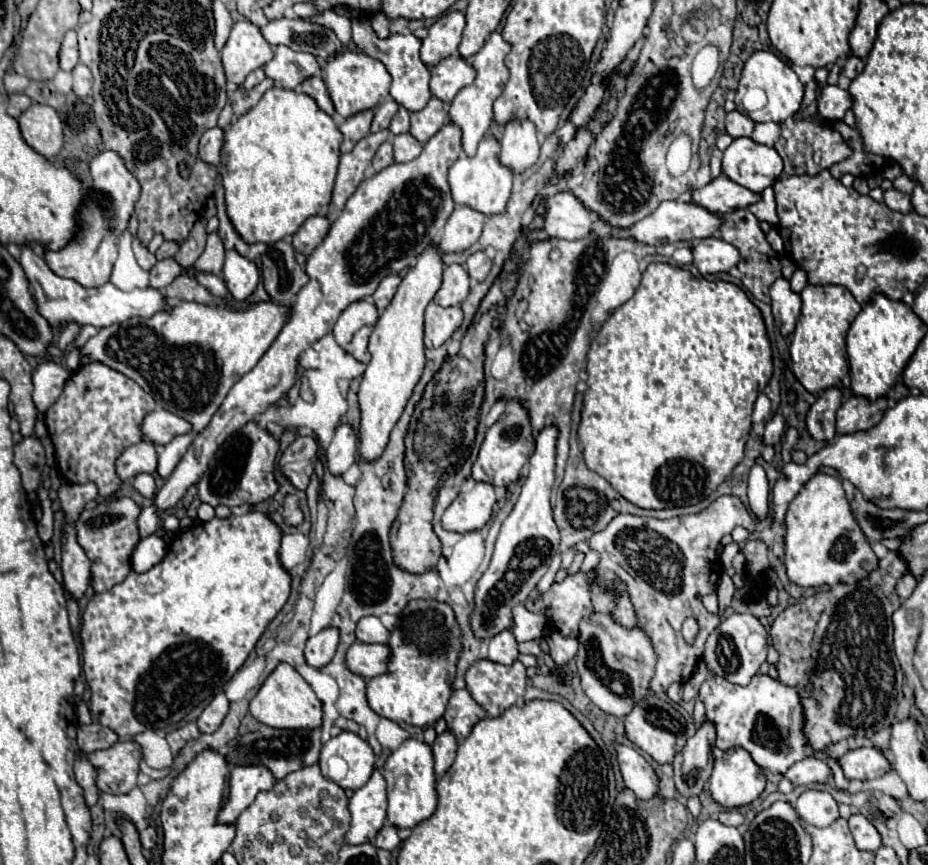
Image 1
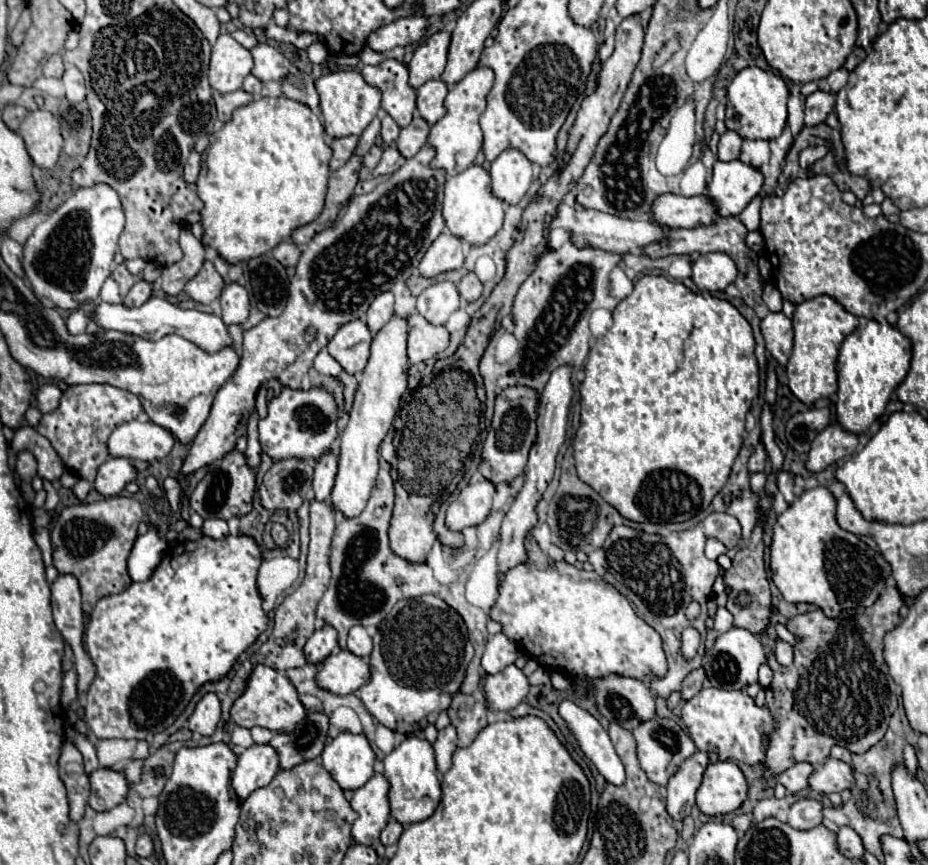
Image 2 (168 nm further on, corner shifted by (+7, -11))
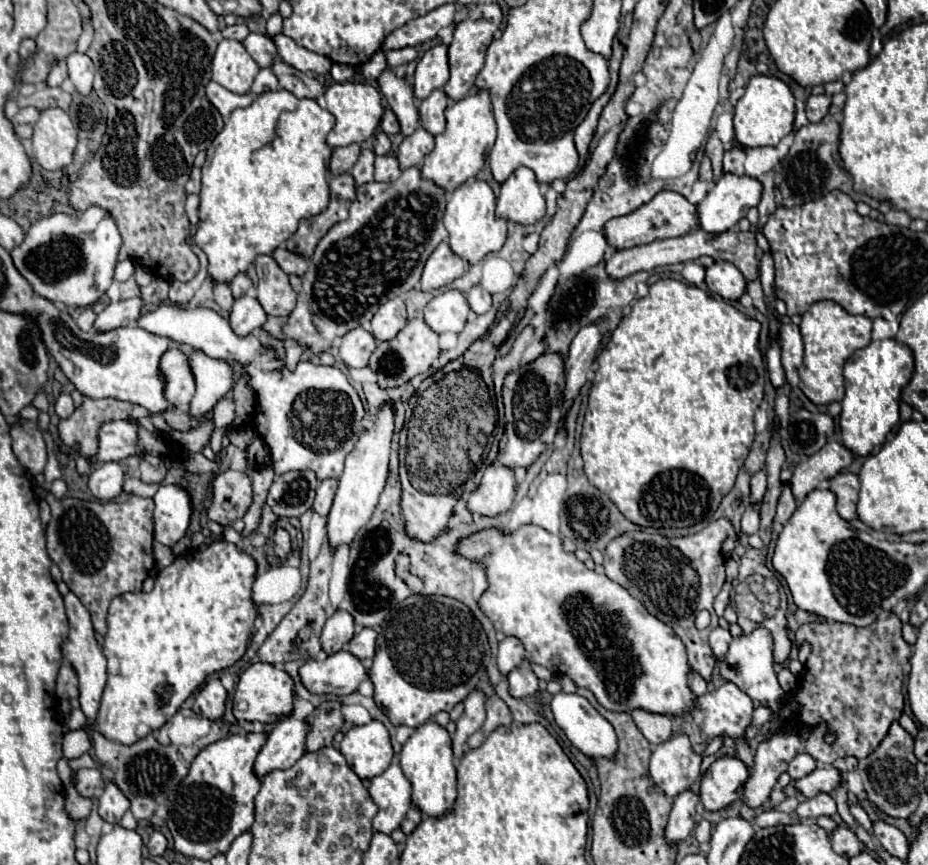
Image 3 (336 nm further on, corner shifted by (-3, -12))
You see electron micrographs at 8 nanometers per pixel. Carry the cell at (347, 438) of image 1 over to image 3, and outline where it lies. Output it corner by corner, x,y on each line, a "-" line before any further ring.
323,480
321,486
317,488
317,496
313,502
313,512
319,516
327,516
333,504
333,496
337,492
337,480

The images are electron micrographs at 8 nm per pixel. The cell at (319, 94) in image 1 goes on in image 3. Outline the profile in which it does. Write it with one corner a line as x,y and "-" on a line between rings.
275,60
275,66
271,66
273,74
279,80
279,86
283,86
285,90
293,92
297,98
319,98
321,96
321,84
305,72
295,70
293,66
285,64
283,60

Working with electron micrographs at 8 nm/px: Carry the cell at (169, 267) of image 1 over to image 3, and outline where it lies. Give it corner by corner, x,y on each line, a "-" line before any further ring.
141,298
109,304
93,322
95,332
107,332
121,326
131,326
141,314

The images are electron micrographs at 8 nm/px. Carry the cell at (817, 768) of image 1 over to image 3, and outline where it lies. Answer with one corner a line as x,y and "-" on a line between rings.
799,754
799,756
795,756
795,758
791,760
787,772
791,774
793,780
797,780
797,778
807,776
807,774
813,772
815,768
817,768
817,760
815,760
815,758
811,758
809,754

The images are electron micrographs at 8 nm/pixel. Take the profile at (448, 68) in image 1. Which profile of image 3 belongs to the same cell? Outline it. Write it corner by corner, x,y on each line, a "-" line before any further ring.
435,90
429,98
425,98
419,106
419,120
421,126
437,136
445,130
445,108
447,108
447,96
443,90

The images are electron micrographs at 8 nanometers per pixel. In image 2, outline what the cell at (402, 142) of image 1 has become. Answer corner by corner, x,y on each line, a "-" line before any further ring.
387,147
387,149
383,151
383,157
381,157
379,165
377,165
371,173
373,173
375,177
395,173
395,171
405,163
405,161
407,161
407,159
399,153
399,149
395,149
395,147

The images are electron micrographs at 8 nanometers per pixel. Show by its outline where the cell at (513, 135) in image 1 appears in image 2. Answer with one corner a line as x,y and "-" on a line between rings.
505,149
491,163
491,189
493,195
505,203
519,203
527,193
533,177
531,161
519,149

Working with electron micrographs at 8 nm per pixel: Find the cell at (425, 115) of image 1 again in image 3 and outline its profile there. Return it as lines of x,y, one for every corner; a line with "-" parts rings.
417,128
397,148
399,168
405,170
411,166
421,166
423,158
433,150
433,146
435,146
435,138
429,132
425,132
423,128

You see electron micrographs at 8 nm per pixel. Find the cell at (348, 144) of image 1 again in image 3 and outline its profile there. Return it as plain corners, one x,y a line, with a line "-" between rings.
349,144
349,146
343,146
343,148
335,148
333,154
331,154
331,162
329,162
329,172
333,176
339,176
339,174
347,174
357,158
359,158
359,144

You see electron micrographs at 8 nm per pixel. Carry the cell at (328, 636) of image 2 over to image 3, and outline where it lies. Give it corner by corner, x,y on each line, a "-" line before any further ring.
337,610
323,626
321,646
327,654
339,652
355,634
355,620
347,610

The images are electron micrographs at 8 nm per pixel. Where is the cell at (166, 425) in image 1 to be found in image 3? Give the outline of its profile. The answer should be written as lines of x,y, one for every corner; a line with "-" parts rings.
127,420
103,422
99,426
99,450
89,458
91,464
119,462
137,452
137,426

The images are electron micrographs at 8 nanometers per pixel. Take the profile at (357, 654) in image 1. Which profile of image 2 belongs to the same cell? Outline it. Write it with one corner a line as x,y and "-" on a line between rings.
339,651
329,655
317,673
317,683
337,695
355,693
361,685
369,681
369,665
363,657
351,651

